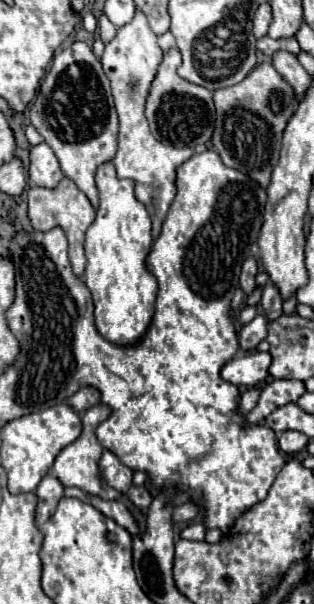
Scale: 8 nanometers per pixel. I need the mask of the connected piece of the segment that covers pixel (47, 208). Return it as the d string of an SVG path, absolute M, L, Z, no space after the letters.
M63 177L55 189L43 189L43 187L33 185L29 189L29 219L31 219L33 229L39 229L39 231L47 231L55 225L63 227L63 231L69 239L69 261L73 265L75 275L81 277L85 263L87 263L85 253L83 253L83 239L85 239L87 227L95 219L95 209L91 205L91 201L87 199L87 195L69 177Z

